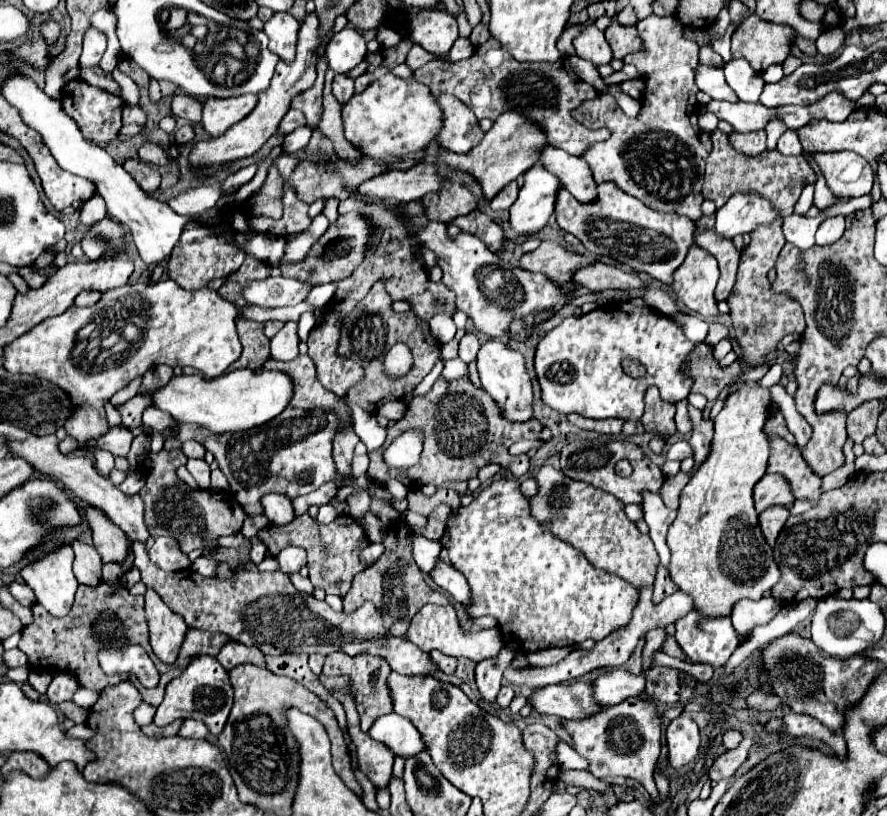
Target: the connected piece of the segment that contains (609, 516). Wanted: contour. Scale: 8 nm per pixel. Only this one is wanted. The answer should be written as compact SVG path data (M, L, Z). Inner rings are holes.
M543 466L537 472L539 492L531 498L533 516L549 526L553 534L581 550L595 568L609 570L631 582L635 588L655 582L659 558L655 546L647 534L641 534L637 526L625 516L623 502L613 494L603 492L587 482L577 482L557 472L553 466Z

